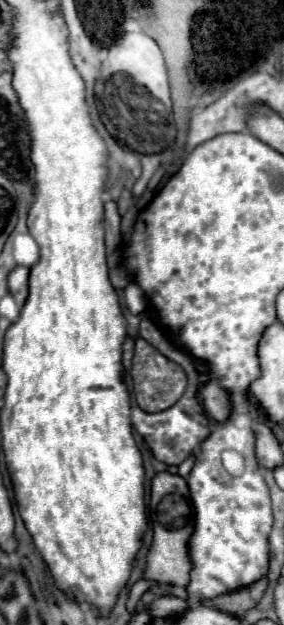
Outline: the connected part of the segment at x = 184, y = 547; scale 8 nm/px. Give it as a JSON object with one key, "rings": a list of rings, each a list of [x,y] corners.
{"rings":[[[155,523],[153,547],[147,557],[145,579],[155,579],[159,583],[187,587],[189,573],[193,569],[191,559],[189,559],[189,537],[191,535],[193,535],[193,525],[171,531]]]}

